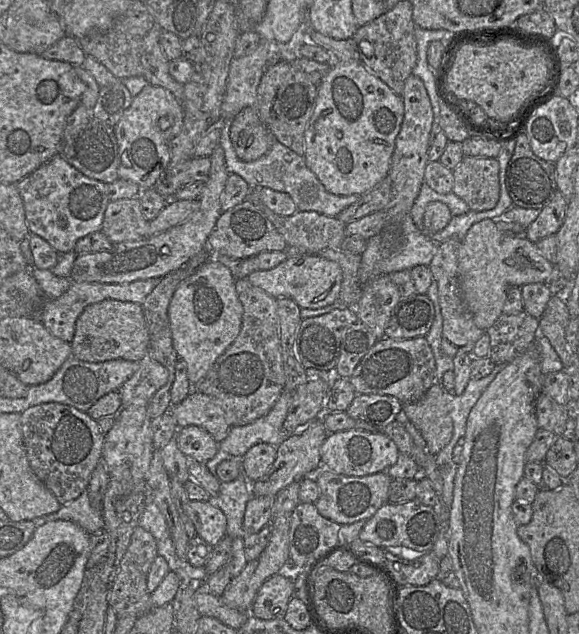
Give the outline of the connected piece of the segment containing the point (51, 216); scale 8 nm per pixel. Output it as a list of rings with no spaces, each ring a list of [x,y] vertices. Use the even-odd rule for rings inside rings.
[[[61,153],[42,164],[16,186],[23,200],[30,233],[45,239],[60,254],[73,251],[79,239],[101,230],[109,203],[106,184],[83,175]]]

